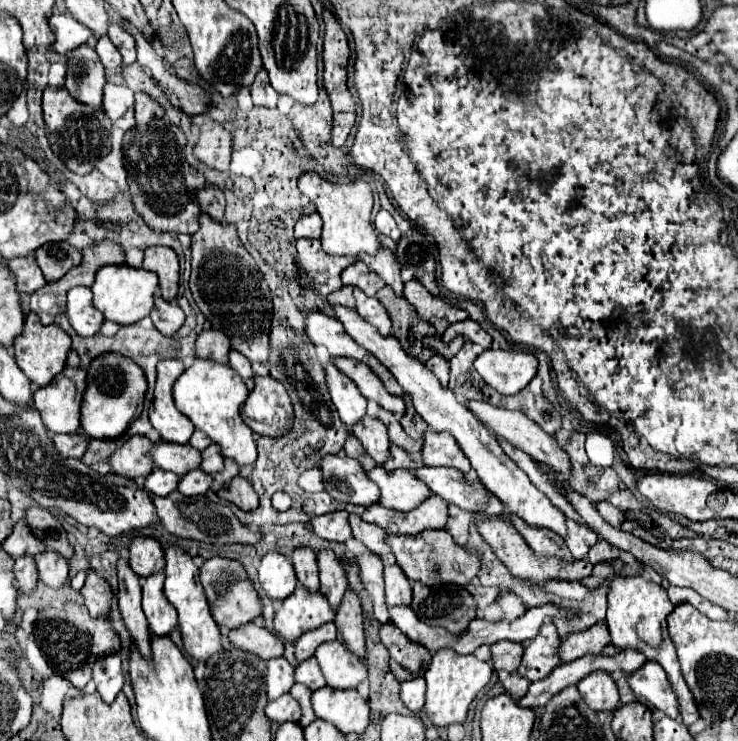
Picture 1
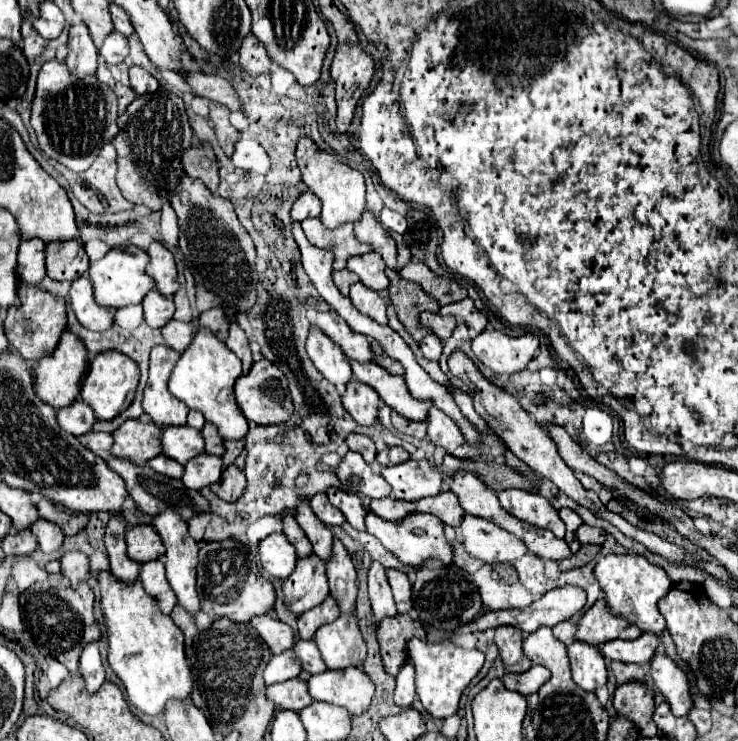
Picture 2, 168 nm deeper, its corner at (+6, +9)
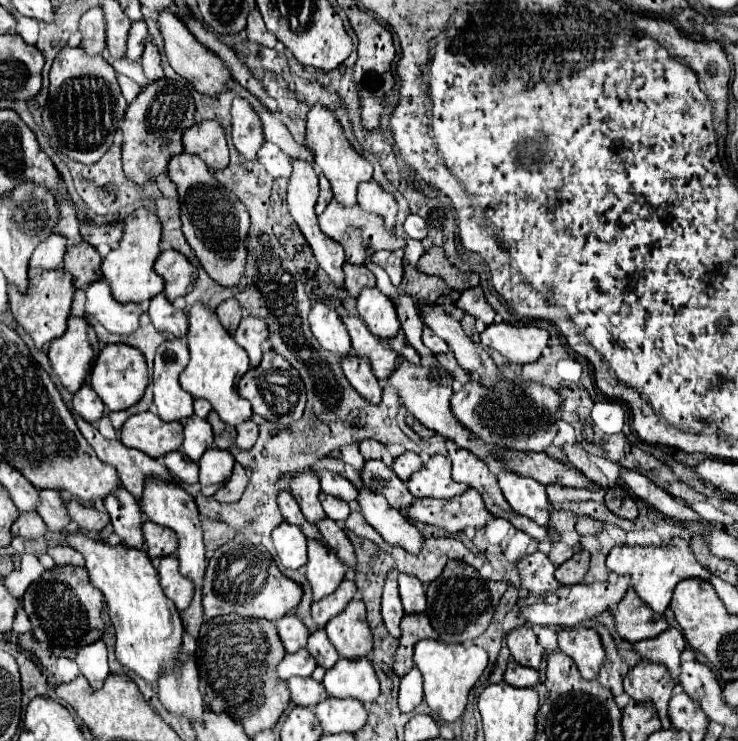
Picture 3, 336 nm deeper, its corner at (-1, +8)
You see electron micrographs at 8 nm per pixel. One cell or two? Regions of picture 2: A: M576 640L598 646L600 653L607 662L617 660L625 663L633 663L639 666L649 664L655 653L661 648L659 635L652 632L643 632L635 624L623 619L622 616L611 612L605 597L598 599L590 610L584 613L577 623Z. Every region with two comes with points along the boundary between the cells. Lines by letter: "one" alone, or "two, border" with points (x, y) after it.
A: two, border (643, 633), (633, 639), (610, 639), (597, 645)

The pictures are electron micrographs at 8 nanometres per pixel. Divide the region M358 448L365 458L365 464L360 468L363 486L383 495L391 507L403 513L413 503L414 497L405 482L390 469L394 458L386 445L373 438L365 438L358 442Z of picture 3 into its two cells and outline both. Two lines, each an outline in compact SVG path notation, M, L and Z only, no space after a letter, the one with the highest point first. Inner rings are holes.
M365 438L358 442L358 448L365 460L380 460L388 467L392 467L394 458L387 450L386 445L383 445L383 443L380 443L373 438Z
M368 459L360 468L360 477L363 486L373 493L383 495L391 507L404 512L414 501L413 495L407 489L405 482L380 460Z

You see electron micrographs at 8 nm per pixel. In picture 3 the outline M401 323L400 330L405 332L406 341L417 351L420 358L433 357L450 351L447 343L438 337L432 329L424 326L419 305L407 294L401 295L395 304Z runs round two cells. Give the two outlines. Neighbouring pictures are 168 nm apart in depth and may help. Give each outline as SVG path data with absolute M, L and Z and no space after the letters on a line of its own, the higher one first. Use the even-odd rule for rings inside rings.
M404 294L396 301L395 307L401 323L400 330L405 332L407 343L417 351L420 358L433 357L433 352L423 344L424 322L420 316L419 305L414 304L414 300Z
M424 326L423 328L422 340L425 347L428 347L435 356L450 351L447 343L445 343L441 337L438 337L438 335L436 335L434 331L429 329L427 326Z

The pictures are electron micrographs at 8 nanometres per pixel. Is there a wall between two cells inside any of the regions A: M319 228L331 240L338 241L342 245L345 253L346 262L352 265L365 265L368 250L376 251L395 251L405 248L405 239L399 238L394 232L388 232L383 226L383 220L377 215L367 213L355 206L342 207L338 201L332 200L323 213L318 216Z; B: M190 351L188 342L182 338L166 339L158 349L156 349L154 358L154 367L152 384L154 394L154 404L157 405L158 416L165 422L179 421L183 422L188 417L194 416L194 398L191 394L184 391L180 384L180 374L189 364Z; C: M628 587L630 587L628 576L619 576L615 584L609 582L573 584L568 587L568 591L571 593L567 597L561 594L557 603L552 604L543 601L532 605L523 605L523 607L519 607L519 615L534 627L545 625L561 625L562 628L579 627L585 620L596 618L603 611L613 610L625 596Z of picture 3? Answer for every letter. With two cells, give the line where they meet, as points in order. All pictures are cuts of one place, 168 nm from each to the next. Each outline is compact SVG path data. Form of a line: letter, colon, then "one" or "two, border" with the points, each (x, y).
A: one
B: one
C: one

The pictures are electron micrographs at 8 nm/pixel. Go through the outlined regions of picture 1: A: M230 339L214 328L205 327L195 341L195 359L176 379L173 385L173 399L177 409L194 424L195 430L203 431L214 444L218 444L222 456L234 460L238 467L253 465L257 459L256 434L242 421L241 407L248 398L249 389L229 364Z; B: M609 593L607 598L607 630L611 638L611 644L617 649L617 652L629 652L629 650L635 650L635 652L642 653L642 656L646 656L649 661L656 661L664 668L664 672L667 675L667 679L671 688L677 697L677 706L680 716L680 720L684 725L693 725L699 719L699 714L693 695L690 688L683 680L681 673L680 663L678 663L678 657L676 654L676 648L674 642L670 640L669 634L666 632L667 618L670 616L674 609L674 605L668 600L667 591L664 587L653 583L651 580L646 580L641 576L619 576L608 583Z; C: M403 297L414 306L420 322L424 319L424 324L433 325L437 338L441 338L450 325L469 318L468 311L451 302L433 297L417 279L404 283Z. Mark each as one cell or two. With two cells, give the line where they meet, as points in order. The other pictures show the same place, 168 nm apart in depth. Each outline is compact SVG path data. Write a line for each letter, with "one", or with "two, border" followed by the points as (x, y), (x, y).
A: two, border (195, 358), (206, 358), (218, 363), (228, 364)
B: one
C: one

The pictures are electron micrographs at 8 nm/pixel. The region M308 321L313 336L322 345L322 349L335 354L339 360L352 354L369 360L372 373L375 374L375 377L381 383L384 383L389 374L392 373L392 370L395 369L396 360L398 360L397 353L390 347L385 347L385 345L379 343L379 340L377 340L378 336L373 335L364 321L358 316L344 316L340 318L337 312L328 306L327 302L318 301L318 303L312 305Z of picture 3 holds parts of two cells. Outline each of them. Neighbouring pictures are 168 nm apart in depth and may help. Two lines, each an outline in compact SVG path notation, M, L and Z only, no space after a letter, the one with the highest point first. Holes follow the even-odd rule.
M327 302L314 303L308 321L313 336L322 345L322 349L335 354L339 360L354 354L347 329L340 316Z
M344 316L341 322L349 333L354 354L369 360L372 373L377 380L384 383L395 369L397 353L379 343L378 336L373 335L358 316Z

